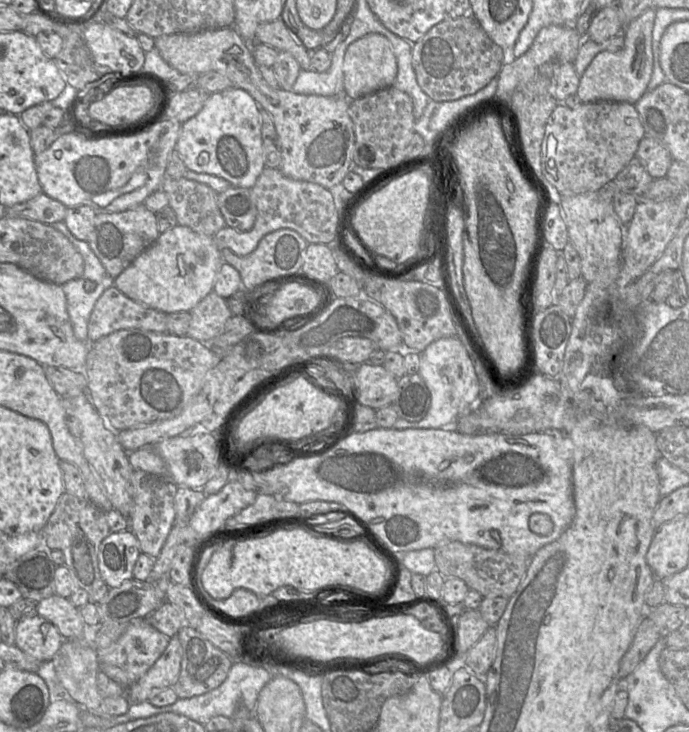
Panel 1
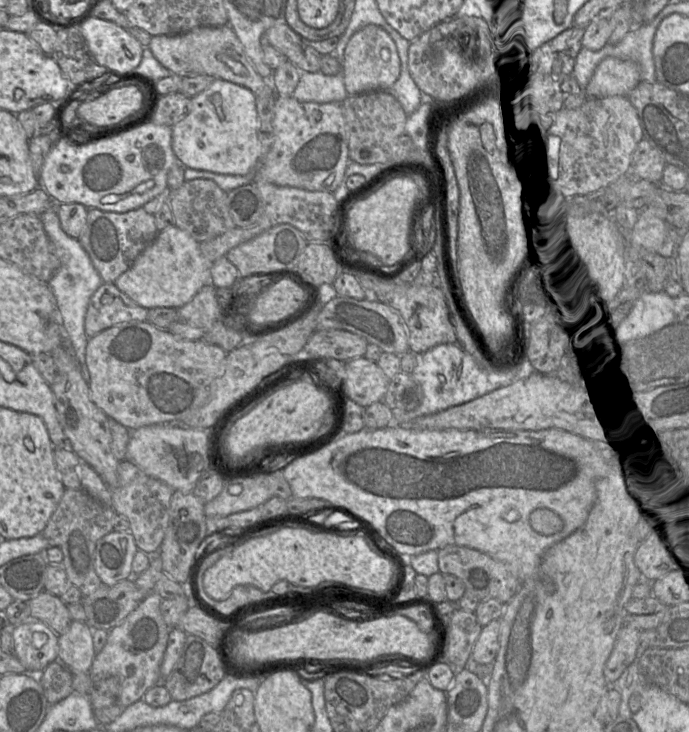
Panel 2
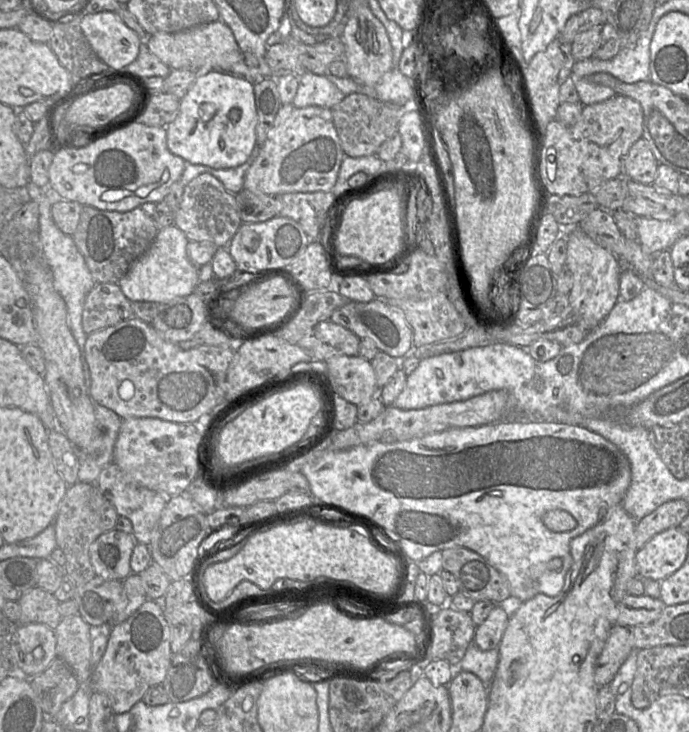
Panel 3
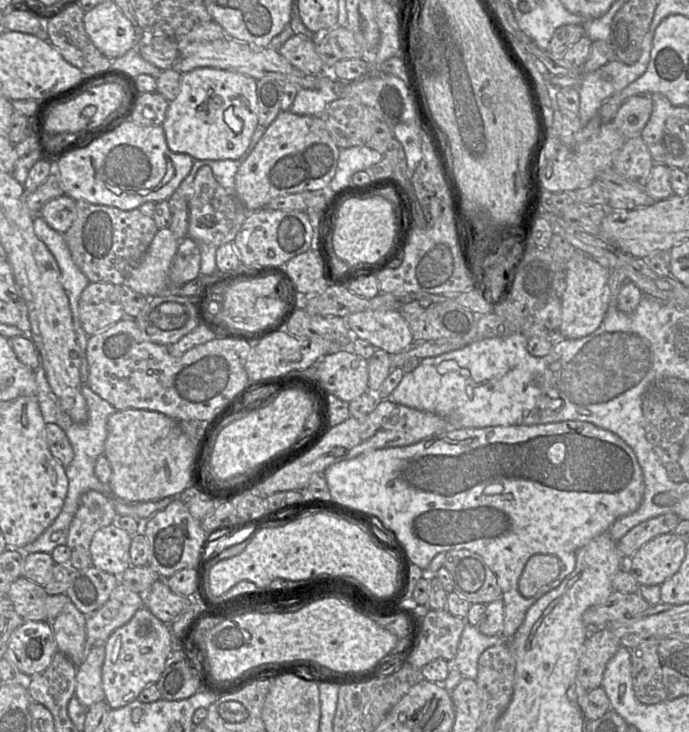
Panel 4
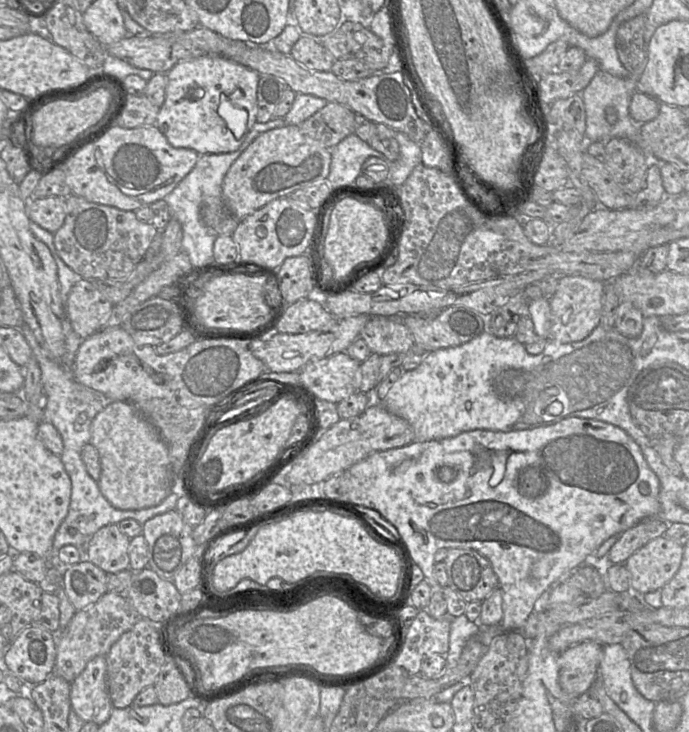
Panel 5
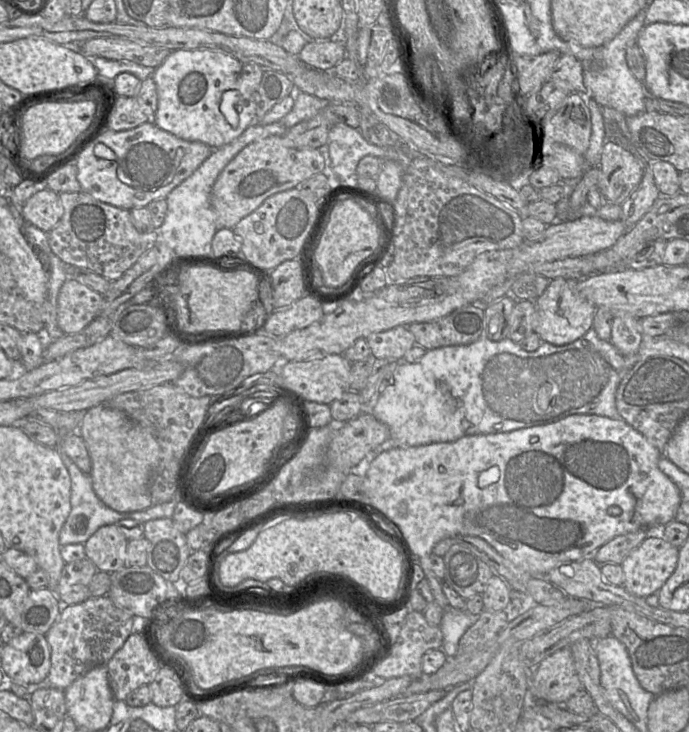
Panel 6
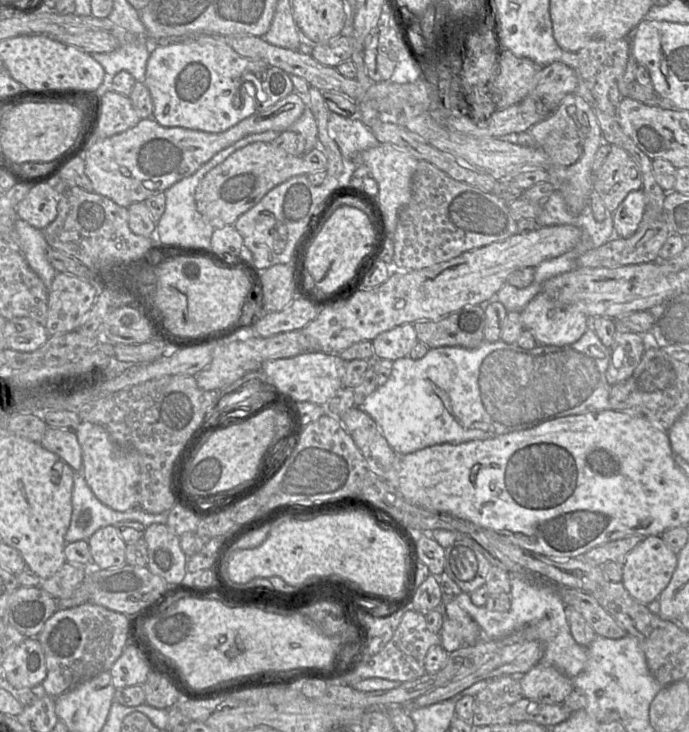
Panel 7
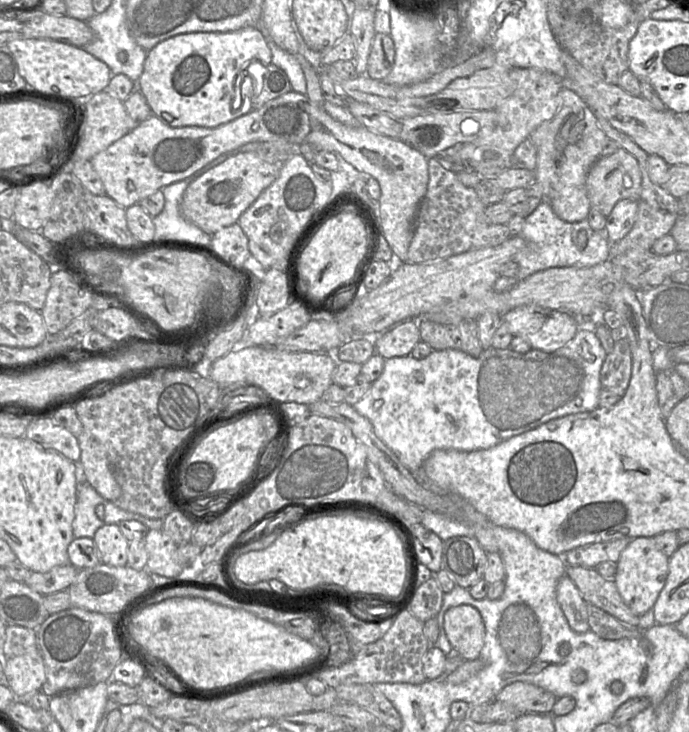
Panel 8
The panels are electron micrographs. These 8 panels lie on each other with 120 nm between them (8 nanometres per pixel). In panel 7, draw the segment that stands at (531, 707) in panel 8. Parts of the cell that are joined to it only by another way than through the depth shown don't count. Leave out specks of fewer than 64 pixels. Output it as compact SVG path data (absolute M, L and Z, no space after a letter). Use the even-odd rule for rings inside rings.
M536 664L519 676L523 698L544 704L562 704L574 690L571 680L553 666Z

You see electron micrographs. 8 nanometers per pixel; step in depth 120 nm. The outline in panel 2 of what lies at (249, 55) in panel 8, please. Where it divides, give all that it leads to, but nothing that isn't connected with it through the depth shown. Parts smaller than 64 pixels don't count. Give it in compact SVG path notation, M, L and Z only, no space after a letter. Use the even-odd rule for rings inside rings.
M215 78L201 93L190 99L187 114L172 126L172 150L185 168L205 170L217 174L245 175L257 167L260 155L256 96L248 88Z

